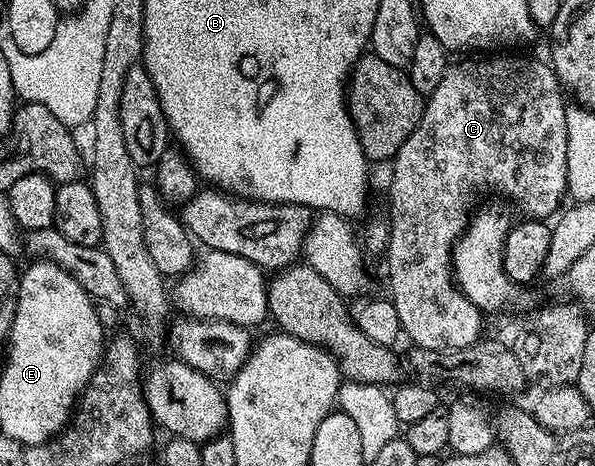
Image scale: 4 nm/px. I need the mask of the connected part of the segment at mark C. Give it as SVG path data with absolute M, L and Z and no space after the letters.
M495 53L492 55L479 55L477 59L465 59L463 61L452 62L450 67L443 75L442 82L436 87L433 93L428 94L426 98L424 115L421 116L419 124L415 127L415 131L411 131L411 135L403 143L403 147L399 147L397 156L392 158L391 166L393 165L393 178L389 181L389 221L388 221L388 231L389 240L387 242L387 254L389 253L389 290L387 290L388 296L395 303L395 311L399 311L399 323L401 324L402 334L406 338L410 337L412 344L419 348L433 348L433 349L459 349L463 348L465 345L470 343L471 339L477 339L482 336L483 331L481 331L481 317L483 317L483 311L478 305L473 303L471 299L467 299L467 295L463 295L463 291L457 288L455 284L455 278L453 275L453 246L456 245L457 240L461 237L462 233L465 231L466 225L469 224L471 220L471 210L474 208L473 196L476 195L477 189L494 189L497 193L502 193L505 197L510 197L519 208L522 209L524 216L529 219L549 219L549 216L556 214L558 210L562 208L561 200L566 200L567 190L569 184L567 183L567 121L566 121L566 111L568 109L567 101L564 101L563 95L565 95L563 86L557 77L557 73L554 72L552 66L545 60L539 61L531 57L521 57L513 53Z

